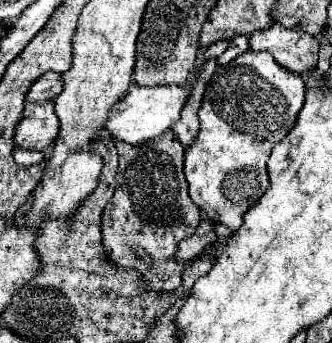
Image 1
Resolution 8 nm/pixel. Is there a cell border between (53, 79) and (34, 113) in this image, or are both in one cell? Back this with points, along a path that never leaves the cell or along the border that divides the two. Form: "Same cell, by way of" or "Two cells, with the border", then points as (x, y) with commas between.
Two cells, with the border (26, 102), (43, 103), (46, 101), (54, 101)

